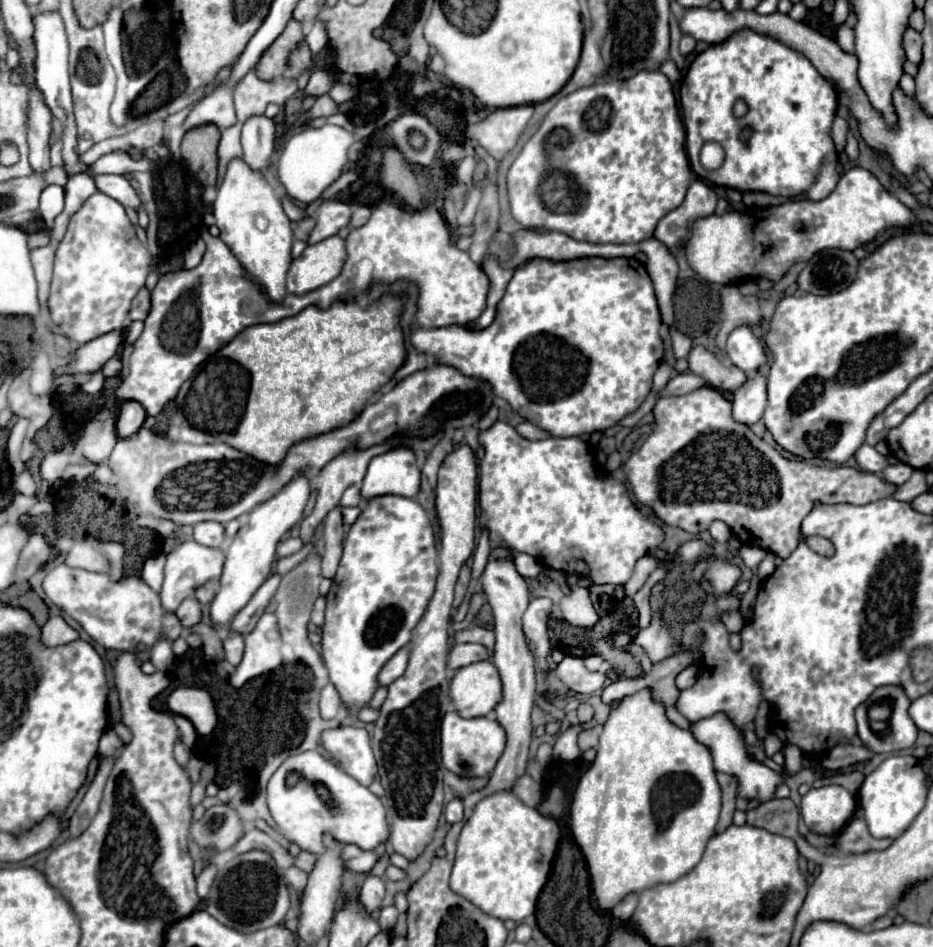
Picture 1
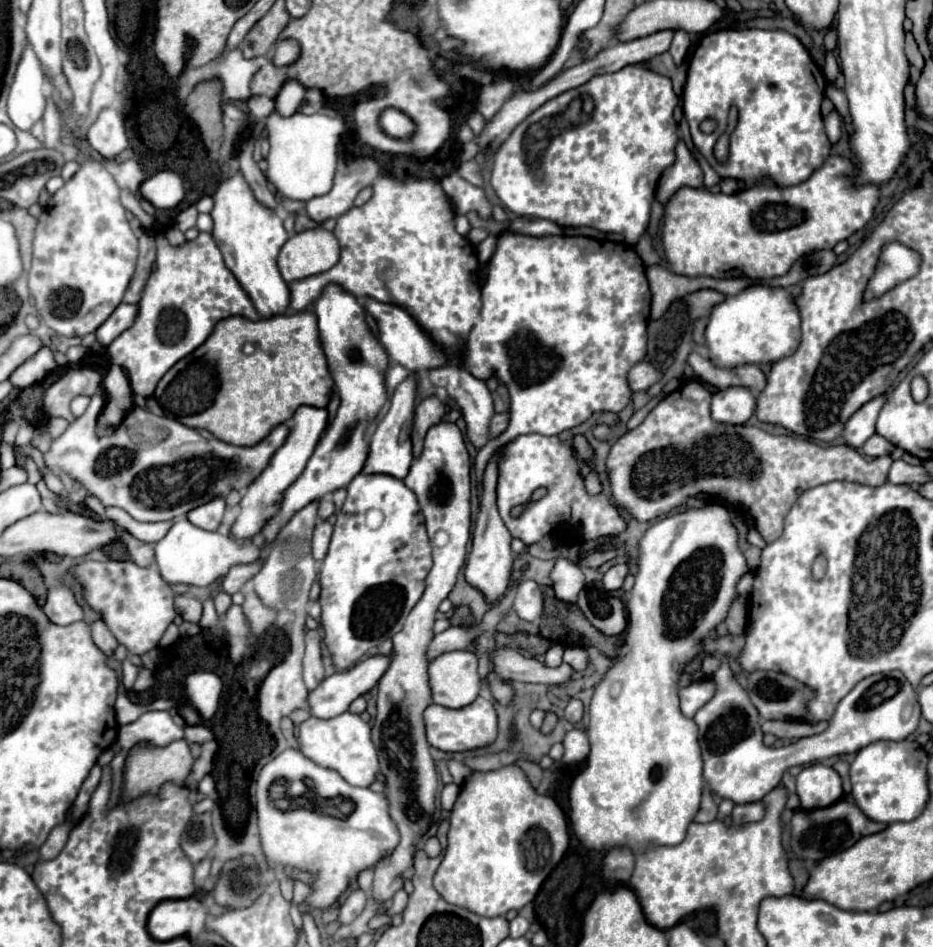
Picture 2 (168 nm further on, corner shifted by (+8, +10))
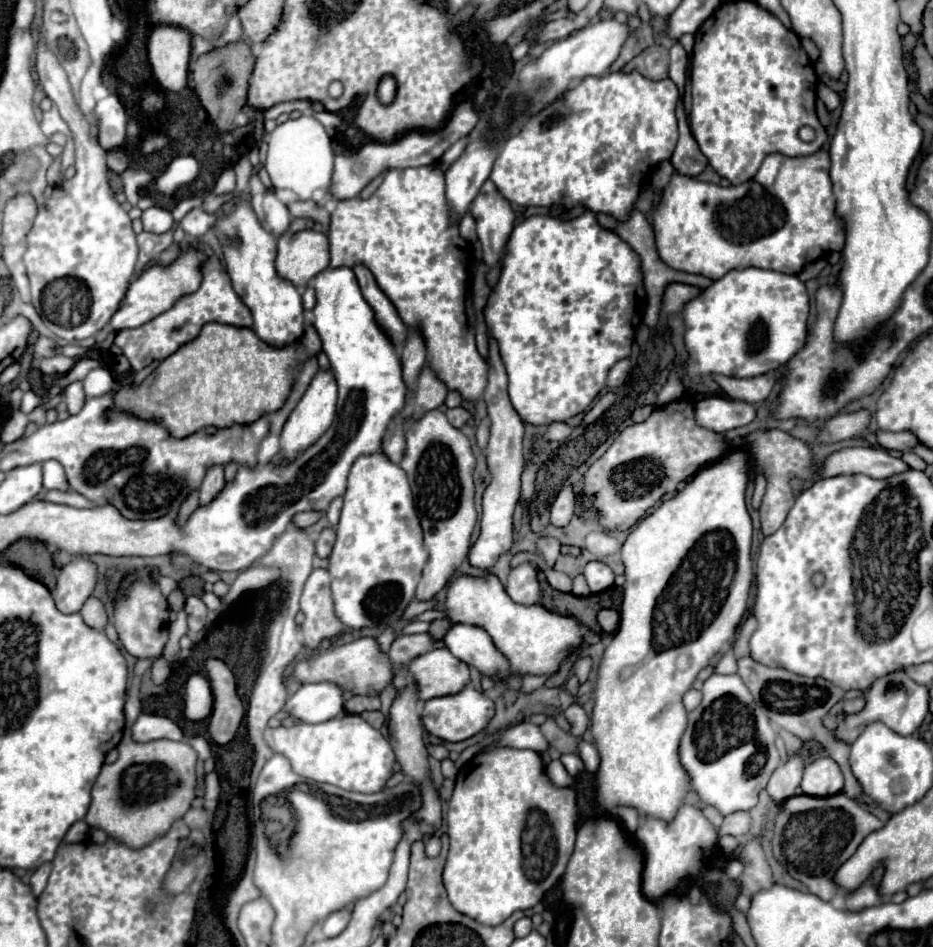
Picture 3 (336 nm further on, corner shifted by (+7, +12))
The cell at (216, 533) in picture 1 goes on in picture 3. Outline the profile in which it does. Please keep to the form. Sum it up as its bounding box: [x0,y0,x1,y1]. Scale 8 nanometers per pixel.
[200,466,226,506]

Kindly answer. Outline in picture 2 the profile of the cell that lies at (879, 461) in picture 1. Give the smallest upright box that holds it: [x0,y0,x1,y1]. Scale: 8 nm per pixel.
[863,434,895,456]

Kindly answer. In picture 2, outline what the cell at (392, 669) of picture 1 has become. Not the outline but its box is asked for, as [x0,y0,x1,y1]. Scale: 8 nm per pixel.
[307,656,391,720]

